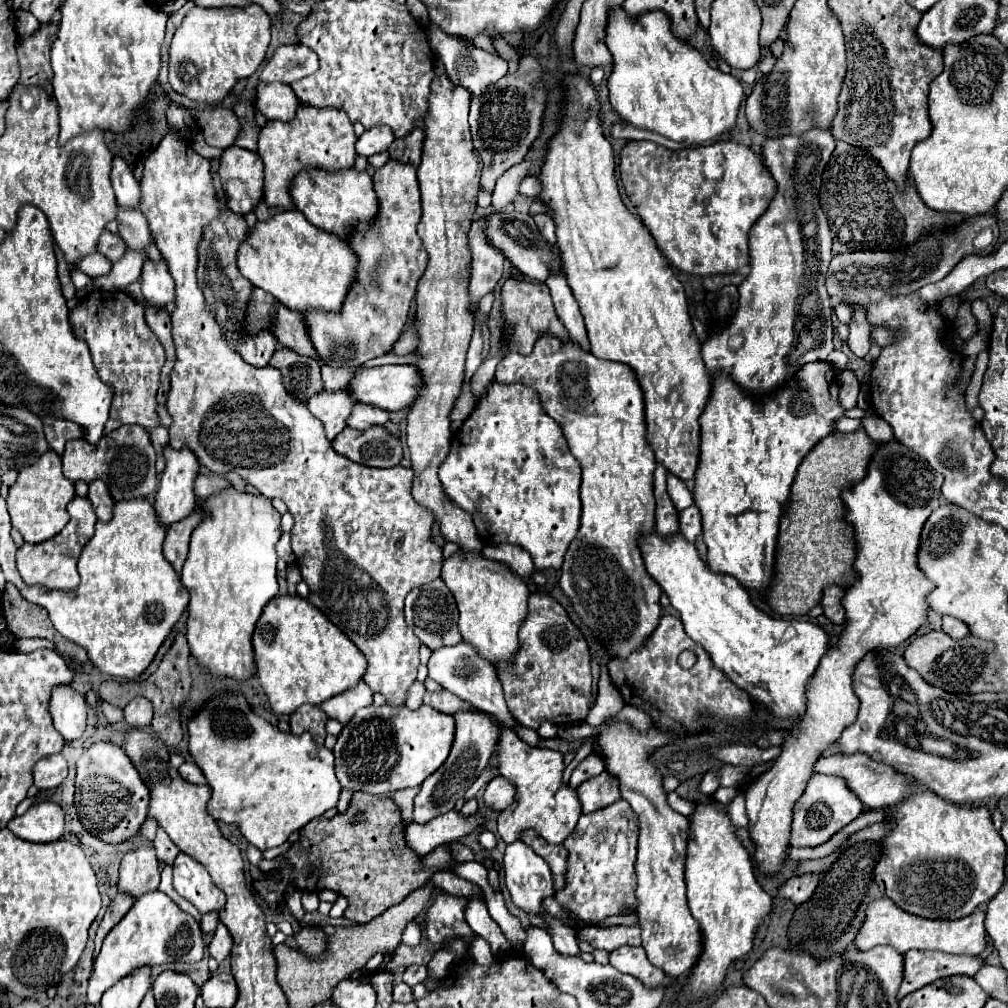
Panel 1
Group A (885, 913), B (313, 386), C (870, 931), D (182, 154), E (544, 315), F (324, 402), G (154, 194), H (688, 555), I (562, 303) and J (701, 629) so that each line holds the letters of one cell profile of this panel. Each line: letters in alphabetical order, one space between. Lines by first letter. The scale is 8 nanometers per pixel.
A C
B
D G
E
F
H J
I

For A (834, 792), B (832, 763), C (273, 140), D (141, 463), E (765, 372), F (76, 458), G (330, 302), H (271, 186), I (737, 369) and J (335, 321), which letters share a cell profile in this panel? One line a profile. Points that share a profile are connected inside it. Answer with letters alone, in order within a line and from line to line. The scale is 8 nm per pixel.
A
B
C H
D F
E I
G
J

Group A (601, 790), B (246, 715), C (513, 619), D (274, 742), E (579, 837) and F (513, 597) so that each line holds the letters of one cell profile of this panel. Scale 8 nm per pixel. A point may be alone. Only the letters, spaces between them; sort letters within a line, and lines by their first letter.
A
B D
C F
E

